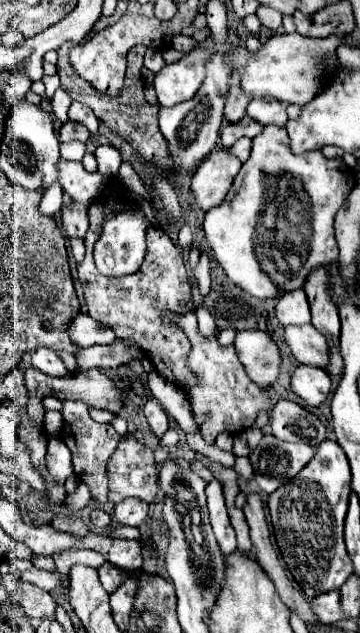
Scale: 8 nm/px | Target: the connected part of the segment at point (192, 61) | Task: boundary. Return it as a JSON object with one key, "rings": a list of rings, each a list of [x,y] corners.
{"rings":[[[200,47],[184,55],[180,61],[164,65],[154,75],[154,89],[162,107],[178,105],[186,99],[192,99],[192,95],[196,95],[206,75],[204,59],[208,55],[210,53]]]}

